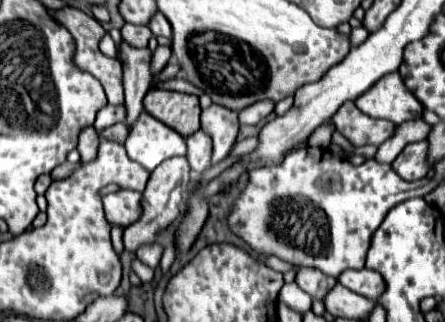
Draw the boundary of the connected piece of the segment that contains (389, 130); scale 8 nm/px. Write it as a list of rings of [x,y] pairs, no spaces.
[[[345,102],[337,114],[333,116],[335,128],[355,146],[365,144],[383,144],[387,138],[391,138],[395,124],[387,120],[375,120],[363,114],[353,102]]]

